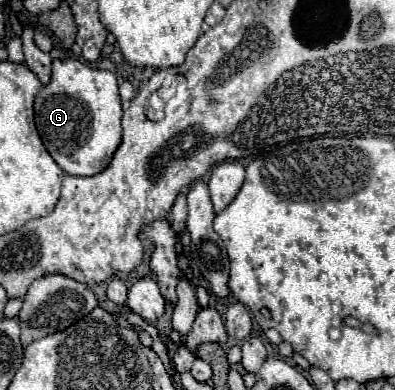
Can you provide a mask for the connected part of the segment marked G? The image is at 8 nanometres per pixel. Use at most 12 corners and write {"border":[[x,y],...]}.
{"border":[[55,60],[39,136],[73,176],[109,166],[123,136],[115,74]]}

